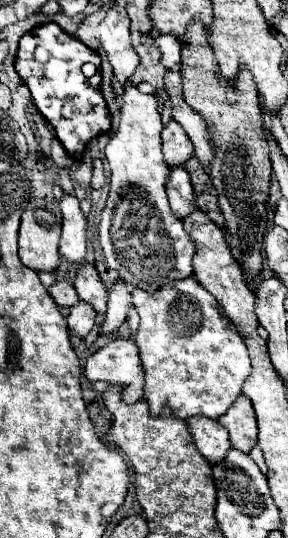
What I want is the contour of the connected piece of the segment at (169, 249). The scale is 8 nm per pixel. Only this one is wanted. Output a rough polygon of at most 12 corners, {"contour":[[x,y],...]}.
{"contour":[[126,84],[98,240],[130,290],[194,276],[156,98]]}

